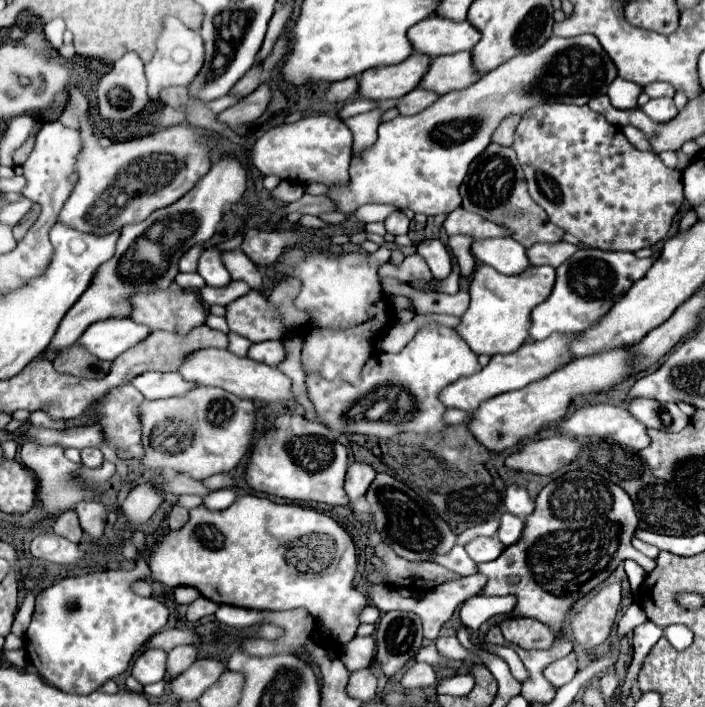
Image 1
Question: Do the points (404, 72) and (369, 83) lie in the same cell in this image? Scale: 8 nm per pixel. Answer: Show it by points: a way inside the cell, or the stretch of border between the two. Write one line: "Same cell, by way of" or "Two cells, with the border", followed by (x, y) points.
Same cell, by way of (387, 79)

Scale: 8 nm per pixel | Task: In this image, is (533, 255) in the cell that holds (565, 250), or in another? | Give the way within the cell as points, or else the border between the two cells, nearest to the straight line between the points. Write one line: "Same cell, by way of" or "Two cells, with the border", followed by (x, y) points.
Same cell, by way of (545, 251)

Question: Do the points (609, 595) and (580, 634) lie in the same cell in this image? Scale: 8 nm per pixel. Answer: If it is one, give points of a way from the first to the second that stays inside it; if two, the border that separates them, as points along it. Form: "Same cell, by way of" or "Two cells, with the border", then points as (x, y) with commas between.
Same cell, by way of (605, 618)

